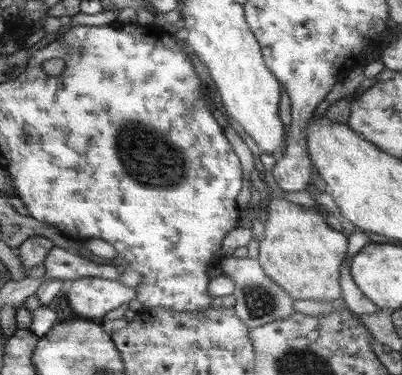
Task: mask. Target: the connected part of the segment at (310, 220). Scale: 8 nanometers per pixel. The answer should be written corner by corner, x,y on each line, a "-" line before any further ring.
269,193
270,202
266,206
265,232
258,240
260,245
260,255
257,261
264,268
266,274
278,284
293,299
313,300
320,302
334,302
343,300
343,290
341,289
341,267
346,252
349,252
349,242
346,236
326,224
324,215
320,216
317,209
305,207
285,199
280,199

